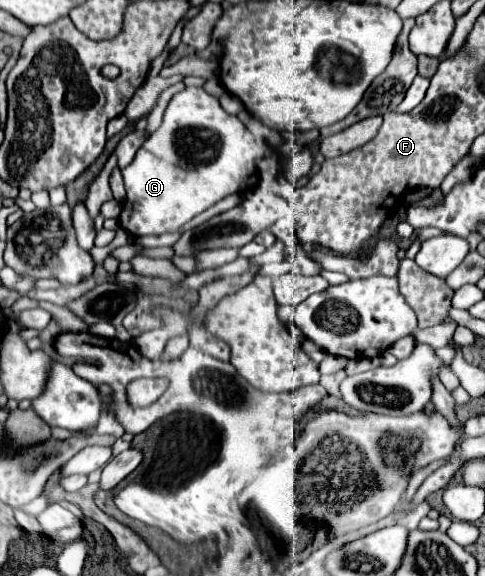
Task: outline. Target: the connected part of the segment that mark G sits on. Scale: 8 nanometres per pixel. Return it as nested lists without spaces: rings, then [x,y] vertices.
[[[187,86],[171,98],[159,130],[147,136],[135,160],[121,170],[127,196],[119,226],[135,238],[177,232],[215,202],[243,192],[261,156],[259,144],[237,116],[227,114],[203,88]]]

